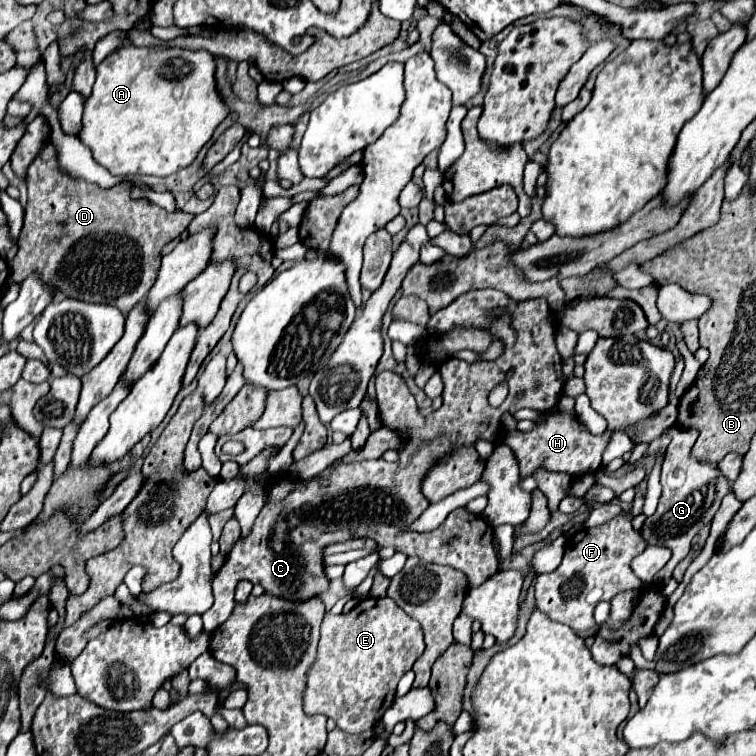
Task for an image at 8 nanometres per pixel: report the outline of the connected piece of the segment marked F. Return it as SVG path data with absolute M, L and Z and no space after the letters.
M637 489L637 497L629 513L617 515L615 519L599 527L581 529L579 533L567 539L561 565L555 571L537 577L535 597L539 611L547 613L551 621L569 625L575 631L585 631L595 627L593 609L599 601L613 599L617 593L621 593L621 589L641 587L641 581L631 571L629 563L633 561L633 557L637 557L637 553L641 553L647 547L645 539L631 525L633 517L643 513L643 503L645 503L645 491Z

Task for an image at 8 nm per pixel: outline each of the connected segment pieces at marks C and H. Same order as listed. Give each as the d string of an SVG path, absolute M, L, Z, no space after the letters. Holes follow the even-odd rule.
M501 291L465 293L447 309L431 315L427 323L429 333L445 333L453 327L485 329L503 343L503 355L495 361L479 361L477 364L459 359L444 362L439 367L445 383L443 405L429 417L417 415L415 399L399 375L391 371L379 373L375 391L381 421L385 427L401 429L409 437L405 449L399 451L399 461L387 463L377 459L341 463L331 475L315 481L301 481L285 499L267 503L257 515L251 533L235 543L225 565L217 571L213 579L215 603L202 615L203 629L212 632L229 619L235 607L234 594L239 581L263 585L267 593L291 601L305 601L325 591L327 577L323 575L321 551L325 545L341 543L351 537L373 537L381 547L395 545L397 551L417 555L427 563L451 565L469 577L469 587L477 587L495 575L497 555L491 543L493 529L483 517L469 515L465 509L455 509L445 523L431 533L407 533L401 527L415 521L429 505L421 493L421 479L427 469L431 469L431 463L437 463L461 445L475 445L477 437L495 441L501 427L499 419L505 411L513 413L521 407L547 411L559 403L565 379L561 373L563 359L555 347L557 321L551 319L551 315L553 313L543 299L519 303ZM497 307L501 307L503 313L499 317L489 317ZM501 381L509 383L509 395L505 403L495 409L487 403L487 395Z
M559 409L547 411L541 419L535 421L535 427L527 433L519 431L509 431L505 443L511 447L521 477L527 479L531 477L539 467L547 471L561 471L571 477L577 475L587 475L593 473L595 469L601 467L601 457L611 439L611 431L605 431L603 435L591 435L583 423L579 423L573 415L563 413Z

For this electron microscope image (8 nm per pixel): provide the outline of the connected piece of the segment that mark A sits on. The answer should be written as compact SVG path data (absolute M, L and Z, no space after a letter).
M119 47L113 53L109 53L99 65L97 65L97 81L93 85L93 93L85 103L85 111L83 111L83 131L81 131L81 141L93 151L93 159L103 165L111 175L171 175L177 173L185 167L189 167L197 153L203 149L203 145L213 137L213 131L217 129L217 125L229 115L229 107L225 103L225 99L219 95L217 91L217 83L215 83L215 57L203 49L199 51L191 51L191 49L183 49L183 47Z

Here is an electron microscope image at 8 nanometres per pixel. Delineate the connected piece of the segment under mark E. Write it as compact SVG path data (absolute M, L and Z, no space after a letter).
M389 597L365 599L343 615L327 613L321 623L317 659L303 691L305 713L327 715L345 733L373 729L393 705L401 675L413 667L423 649L421 627Z

